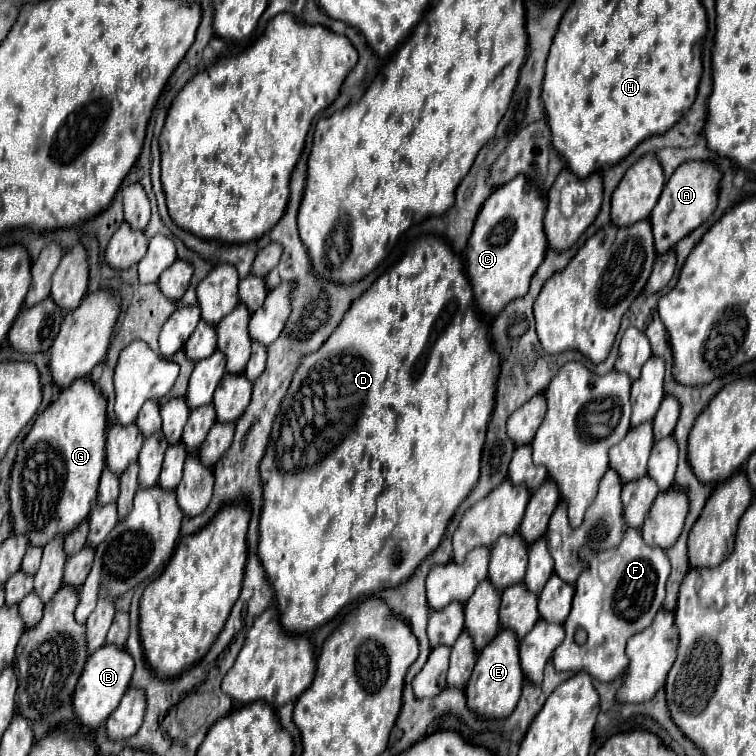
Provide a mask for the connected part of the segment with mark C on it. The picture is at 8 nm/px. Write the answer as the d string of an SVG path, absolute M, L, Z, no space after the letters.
M517 175L511 183L497 187L487 203L483 203L467 243L467 275L475 301L483 313L499 315L507 303L525 297L529 281L543 263L547 251L543 233L545 209L547 203L539 185L525 175Z

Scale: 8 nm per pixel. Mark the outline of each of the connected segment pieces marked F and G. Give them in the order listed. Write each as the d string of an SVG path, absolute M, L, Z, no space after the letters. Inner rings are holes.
M633 527L625 531L625 537L617 551L589 555L589 569L575 583L575 599L565 627L565 639L553 653L553 665L557 671L587 671L601 683L623 677L629 665L625 655L625 641L651 625L657 611L663 607L665 583L671 573L669 559L659 547L647 547L641 533ZM605 573L609 577L605 581ZM577 629L587 633L583 647L577 647L573 635ZM573 651L577 659L573 657ZM585 651L585 653L583 653Z
M89 377L75 379L35 419L17 451L9 501L15 533L27 535L31 545L43 547L55 535L71 533L89 517L95 505L99 475L105 467L107 399Z

